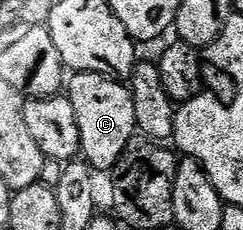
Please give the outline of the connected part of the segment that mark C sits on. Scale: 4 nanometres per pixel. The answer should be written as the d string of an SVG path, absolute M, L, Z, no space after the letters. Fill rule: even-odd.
M72 72L66 80L66 95L74 105L74 114L78 118L78 134L80 135L80 150L83 159L88 161L97 173L108 174L122 158L128 143L137 135L138 129L134 118L134 98L132 89L127 83L112 80L102 74L93 72Z

